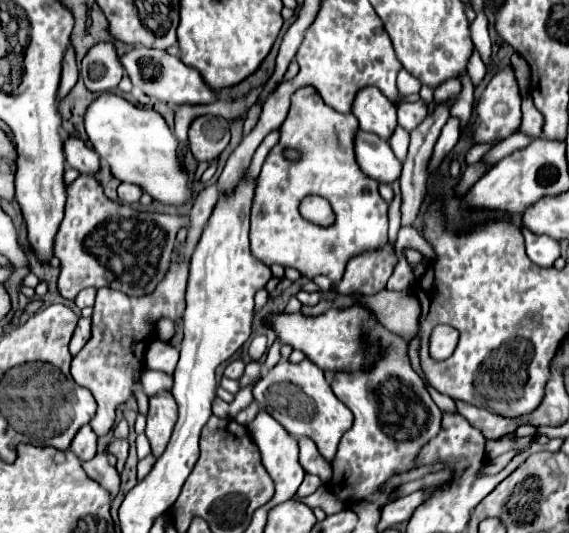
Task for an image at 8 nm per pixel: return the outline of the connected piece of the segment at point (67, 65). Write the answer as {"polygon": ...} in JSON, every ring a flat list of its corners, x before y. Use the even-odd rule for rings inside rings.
{"polygon":[[68,47,64,53,64,61,62,61,62,79,60,79,60,87,58,87,58,101,62,101,70,89,76,85,78,81,78,67,76,67,76,59,74,59,74,49]]}

